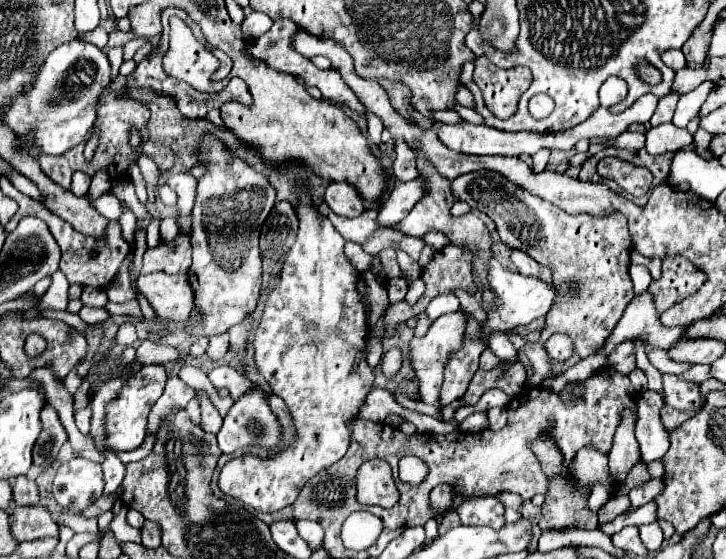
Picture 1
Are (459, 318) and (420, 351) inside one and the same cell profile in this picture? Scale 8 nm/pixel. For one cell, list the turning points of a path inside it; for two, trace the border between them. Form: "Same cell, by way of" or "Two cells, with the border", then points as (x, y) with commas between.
Same cell, by way of (438, 336)

